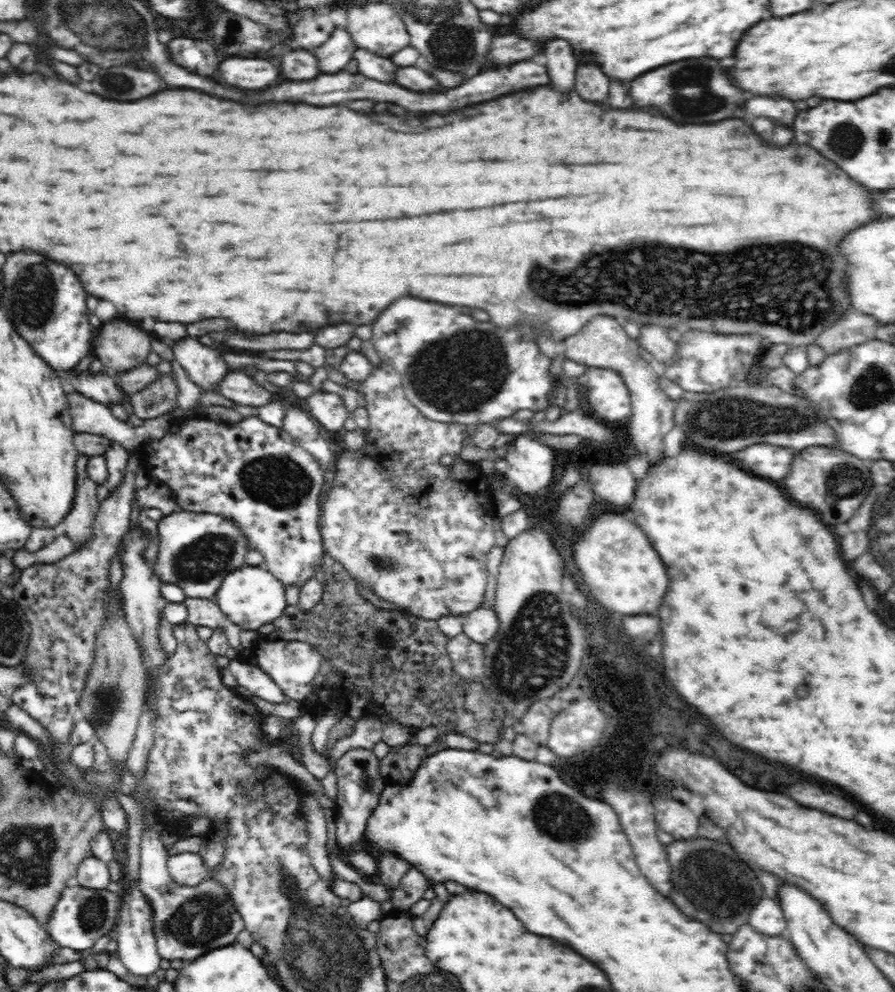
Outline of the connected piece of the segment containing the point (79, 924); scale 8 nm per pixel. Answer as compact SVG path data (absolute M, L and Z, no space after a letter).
M72 883L62 891L52 920L48 922L47 933L59 947L72 948L77 952L90 951L98 938L114 933L120 906L120 894L108 889L88 889Z

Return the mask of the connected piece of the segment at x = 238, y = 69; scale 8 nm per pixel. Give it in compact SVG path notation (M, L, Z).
M228 58L220 64L222 78L246 90L258 90L278 78L278 68L262 58Z

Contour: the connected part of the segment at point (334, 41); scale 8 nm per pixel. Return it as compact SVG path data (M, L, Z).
M339 26L324 44L314 49L313 53L318 60L320 74L336 74L344 70L348 62L353 59L356 49L348 31Z

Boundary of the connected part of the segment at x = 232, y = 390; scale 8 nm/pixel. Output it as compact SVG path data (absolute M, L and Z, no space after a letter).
M231 371L217 386L224 398L244 406L260 408L272 401L272 393L264 389L258 381L244 371Z

